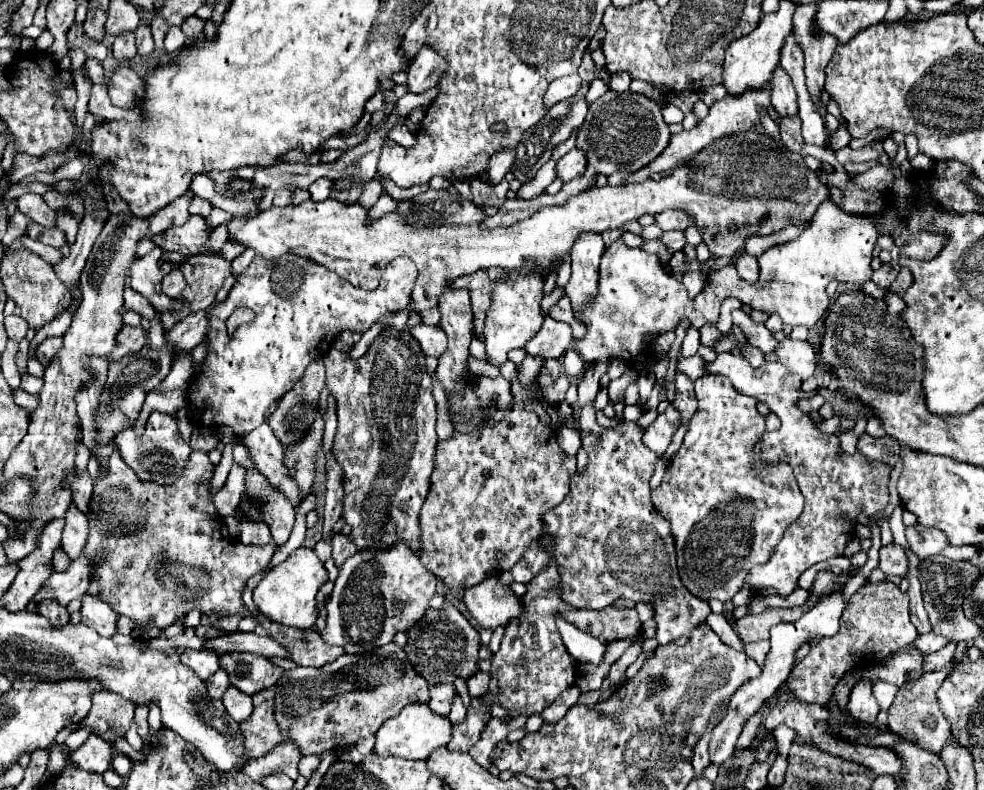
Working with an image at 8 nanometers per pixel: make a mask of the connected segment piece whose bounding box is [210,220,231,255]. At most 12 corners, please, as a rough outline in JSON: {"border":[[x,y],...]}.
{"border":[[226,221],[212,234],[210,255],[221,253],[229,235]]}

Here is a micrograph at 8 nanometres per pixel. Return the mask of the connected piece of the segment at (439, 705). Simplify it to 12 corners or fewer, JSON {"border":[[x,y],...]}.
{"border":[[454,685],[430,687],[428,707],[448,715],[454,699]]}

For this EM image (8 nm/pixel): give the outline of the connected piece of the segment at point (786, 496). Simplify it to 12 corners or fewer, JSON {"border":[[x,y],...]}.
{"border":[[724,375],[658,489],[684,587],[728,603],[804,497],[752,467],[758,399]]}

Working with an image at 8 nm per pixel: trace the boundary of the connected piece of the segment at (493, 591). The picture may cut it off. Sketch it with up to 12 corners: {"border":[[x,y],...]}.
{"border":[[500,579],[464,589],[482,629],[506,627],[522,601]]}

